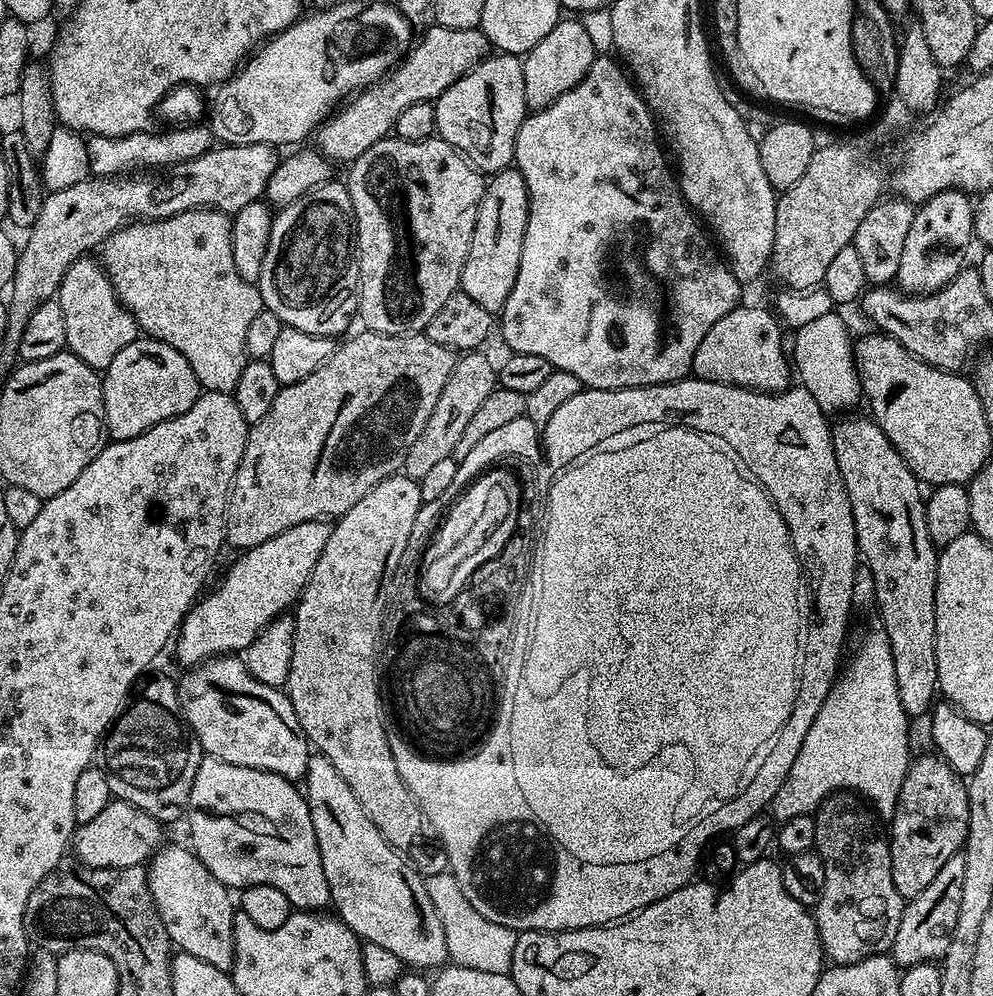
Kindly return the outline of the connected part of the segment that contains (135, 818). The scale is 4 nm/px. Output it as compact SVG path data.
M113 799L111 804L96 815L91 822L79 825L73 837L71 847L76 848L75 859L88 868L129 868L141 866L151 861L154 853L161 847L161 821L146 814L138 806L125 800Z

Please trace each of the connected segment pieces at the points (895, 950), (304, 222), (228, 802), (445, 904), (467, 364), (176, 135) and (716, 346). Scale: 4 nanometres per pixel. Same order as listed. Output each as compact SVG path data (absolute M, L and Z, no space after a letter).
M957 854L938 870L934 882L922 890L922 894L911 897L905 903L902 922L898 922L898 934L894 934L894 942L890 955L901 969L912 968L916 964L938 962L946 954L946 946L950 946L950 934L954 930L954 922L958 918L958 901L962 899L963 855Z
M329 182L306 193L293 204L275 213L270 230L266 258L260 267L258 287L265 309L274 314L285 326L306 334L343 337L360 310L360 257L356 251L356 215L350 194L343 183Z
M205 755L198 766L198 774L194 774L194 786L190 786L187 820L192 851L225 888L243 890L255 884L278 886L293 909L324 910L329 907L332 895L322 870L314 822L310 822L308 801L303 791L293 781L250 766L230 766L230 762Z
M451 871L427 877L424 885L430 902L434 902L434 910L438 910L442 934L446 934L448 960L470 970L486 970L489 974L511 973L517 933L506 926L498 926L498 922L490 922L490 918L482 918L482 914L470 906L466 894L462 894Z
M483 351L465 352L459 357L450 370L450 378L446 378L446 386L442 386L442 394L438 394L438 402L430 418L426 418L426 426L422 426L422 434L418 434L414 446L406 453L403 475L414 481L426 478L426 473L452 454L454 446L458 446L458 438L466 431L466 426L472 420L474 413L482 407L482 401L498 386L498 368L484 357Z
M206 124L168 129L165 132L135 132L126 136L93 136L87 139L87 154L90 158L90 174L98 178L112 178L138 166L165 166L181 164L190 158L200 157L212 150L216 139L211 127Z
M738 306L733 312L726 314L726 318L718 318L718 322L710 326L706 338L702 338L702 342L698 342L698 350L694 350L691 375L698 380L748 388L751 392L787 392L790 387L790 356L786 351L786 340L784 344L783 338L780 337L781 325L777 317L769 309L768 313L764 308L744 307Z

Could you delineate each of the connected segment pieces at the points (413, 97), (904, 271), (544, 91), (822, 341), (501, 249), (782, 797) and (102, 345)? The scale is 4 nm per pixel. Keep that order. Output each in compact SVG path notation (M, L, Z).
M432 26L424 37L417 39L408 55L388 73L384 79L372 84L363 92L357 92L343 106L336 109L315 133L319 151L329 160L351 162L357 160L370 146L385 139L395 129L402 110L414 106L414 102L435 102L446 89L458 82L475 64L489 55L490 45L479 28L454 30Z
M951 188L942 190L942 194L934 194L934 198L916 208L895 279L901 292L927 296L930 292L945 288L959 272L965 271L964 259L968 256L968 247L974 244L972 223L976 217L973 201L968 200L971 200L969 193Z
M562 18L559 20L554 26L554 30L550 30L550 34L546 34L546 38L542 38L542 42L538 42L538 46L531 48L523 57L526 102L529 109L549 108L555 100L562 98L562 94L566 94L574 86L578 86L578 82L582 82L582 78L596 63L597 55L584 25L579 19Z
M835 311L822 314L810 326L795 329L796 341L791 341L790 354L794 359L794 372L800 375L799 383L818 402L825 414L844 414L856 403L861 403L860 370L856 367L854 336L848 333L844 320Z
M509 166L487 181L459 286L459 291L470 294L470 298L487 312L503 312L506 300L514 290L518 266L522 262L522 242L526 238L528 202L526 182L515 167Z
M873 628L873 632L865 634L852 665L849 668L847 665L841 671L822 710L818 710L818 718L814 718L814 726L810 726L810 734L806 734L806 742L802 742L802 750L798 750L798 758L794 758L794 766L790 766L790 774L786 774L786 782L782 782L778 794L772 799L770 816L773 821L811 816L829 796L841 790L859 794L875 809L881 821L891 821L910 763L910 718L902 710L902 702L898 698L898 678L894 678L894 654L890 650L890 638L886 638L883 628Z
M92 258L75 260L60 283L58 299L66 322L66 348L91 368L103 370L130 342L138 338L136 320L116 296L108 273Z

